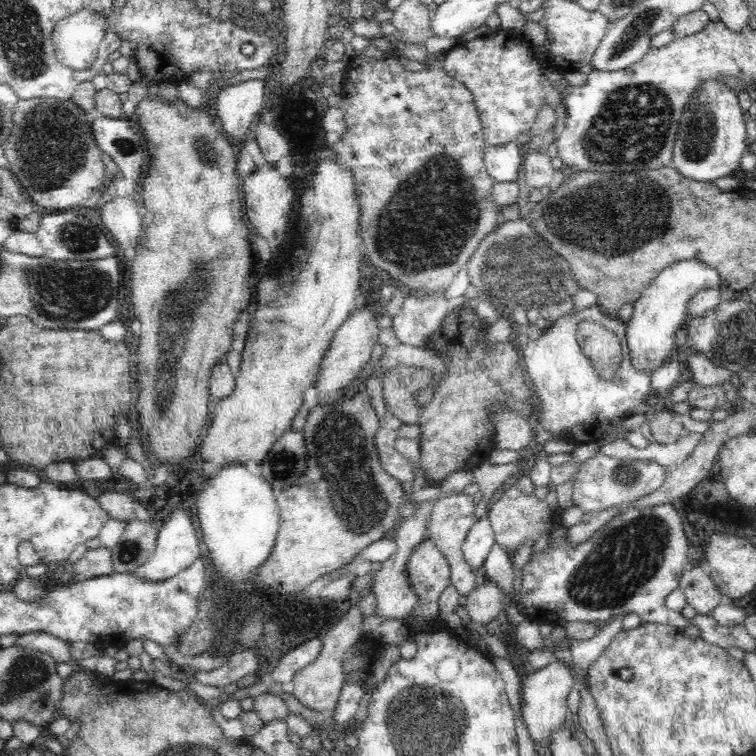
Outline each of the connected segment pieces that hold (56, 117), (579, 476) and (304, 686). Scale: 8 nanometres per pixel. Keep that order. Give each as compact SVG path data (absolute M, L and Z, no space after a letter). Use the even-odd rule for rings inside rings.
M47 97L32 100L19 100L13 111L13 125L9 130L9 137L3 142L3 152L7 165L22 184L34 190L54 190L62 188L64 182L70 178L80 176L80 194L90 194L94 188L105 180L106 165L102 161L102 149L96 144L96 137L92 132L92 120L88 120L88 113L70 100L56 100Z
M595 455L581 464L574 478L573 502L586 512L602 512L652 495L665 482L667 469L655 461Z
M358 604L352 605L348 612L341 620L326 632L326 636L322 638L322 648L320 654L308 666L301 668L293 678L294 696L310 710L316 712L333 711L344 685L344 673L341 667L345 650L353 641L358 640L362 633L362 610Z

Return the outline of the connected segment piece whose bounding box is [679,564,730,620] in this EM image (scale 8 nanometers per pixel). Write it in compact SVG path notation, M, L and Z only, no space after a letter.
M685 564L681 574L679 588L684 591L687 604L696 610L699 620L704 620L711 610L720 603L728 603L730 599L720 592L709 574L702 570L700 564Z

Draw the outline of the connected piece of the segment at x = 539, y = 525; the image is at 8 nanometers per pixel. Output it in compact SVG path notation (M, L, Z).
M513 485L504 490L497 502L491 504L486 518L490 521L495 534L495 542L509 552L515 551L522 546L524 541L532 539L536 542L539 536L550 526L553 519L557 519L558 512L544 509L543 503L536 496L527 496Z

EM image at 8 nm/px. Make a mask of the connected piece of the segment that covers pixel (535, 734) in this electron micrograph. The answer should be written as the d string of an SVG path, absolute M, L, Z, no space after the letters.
M555 660L526 676L521 682L521 709L524 723L530 731L530 738L534 741L535 748L551 746L551 736L565 724L567 710L567 696L574 688L572 667L567 663Z

